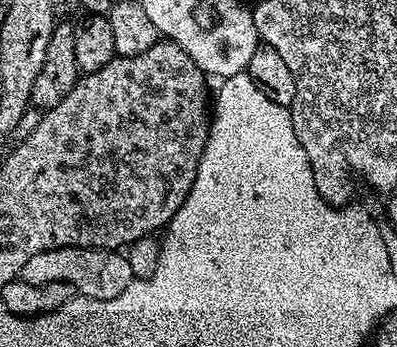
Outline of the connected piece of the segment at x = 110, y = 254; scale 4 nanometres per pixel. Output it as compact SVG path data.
M57 247L32 253L32 257L24 261L20 278L28 281L28 285L67 283L74 287L77 294L100 301L120 297L120 293L124 293L124 289L128 289L135 279L127 256L121 250L97 247Z

